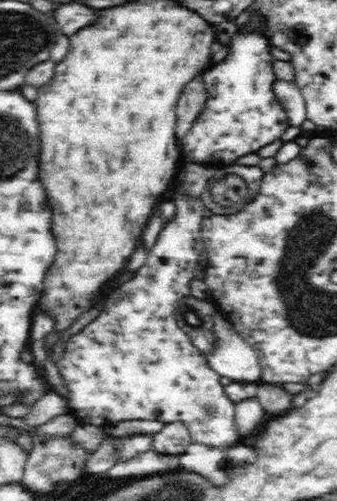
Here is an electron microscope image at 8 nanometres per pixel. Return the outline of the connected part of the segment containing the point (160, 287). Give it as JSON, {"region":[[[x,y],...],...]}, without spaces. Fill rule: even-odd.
{"region":[[[180,167],[176,179],[178,179],[178,185],[176,185],[174,197],[172,197],[172,203],[174,203],[174,207],[176,207],[174,215],[163,224],[162,232],[158,235],[156,243],[152,245],[150,255],[146,258],[146,263],[144,263],[142,267],[139,267],[134,277],[130,278],[126,283],[122,283],[118,289],[114,289],[114,291],[106,297],[106,307],[104,307],[104,311],[100,311],[100,315],[98,315],[92,323],[88,323],[78,335],[74,335],[74,337],[66,343],[66,353],[64,353],[64,357],[60,357],[60,361],[56,363],[56,366],[60,374],[63,375],[64,380],[66,380],[66,386],[68,386],[68,410],[77,419],[79,425],[94,424],[106,427],[119,421],[130,421],[130,419],[148,419],[148,421],[162,421],[162,423],[165,424],[180,422],[187,427],[193,443],[200,443],[208,447],[233,446],[241,442],[238,441],[240,437],[238,426],[236,426],[237,403],[232,401],[232,399],[228,399],[226,389],[224,389],[224,385],[220,383],[222,376],[210,367],[210,362],[208,362],[208,358],[206,358],[207,354],[201,352],[192,343],[190,336],[175,323],[178,307],[181,306],[181,302],[185,297],[192,297],[190,283],[192,283],[192,279],[197,278],[196,272],[202,269],[200,255],[204,253],[204,242],[201,230],[203,219],[205,218],[204,211],[206,211],[205,203],[201,197],[191,196],[189,192],[186,191],[184,187],[186,169],[184,169],[184,167]]]}

